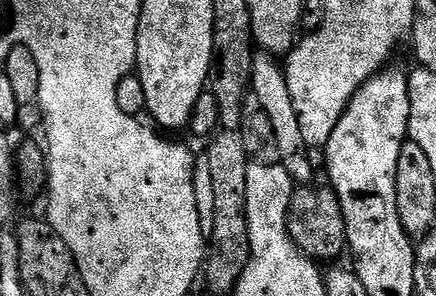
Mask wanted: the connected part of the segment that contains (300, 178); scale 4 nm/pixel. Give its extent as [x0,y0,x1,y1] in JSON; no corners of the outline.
[251,51,316,186]

